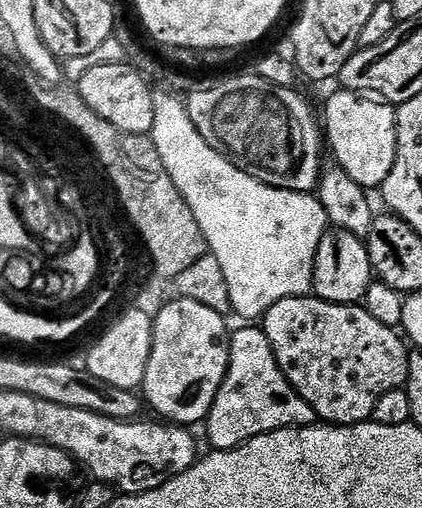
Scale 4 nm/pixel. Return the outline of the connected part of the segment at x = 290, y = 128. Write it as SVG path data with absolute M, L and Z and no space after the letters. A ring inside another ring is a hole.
M257 73L234 75L231 79L220 80L215 87L202 87L192 92L190 99L185 100L186 112L192 125L196 125L200 132L200 137L204 137L204 141L208 141L208 145L212 145L220 157L236 165L236 169L248 173L248 177L256 177L256 181L276 189L310 193L317 188L324 170L324 131L309 101L296 92L289 87L272 85Z

